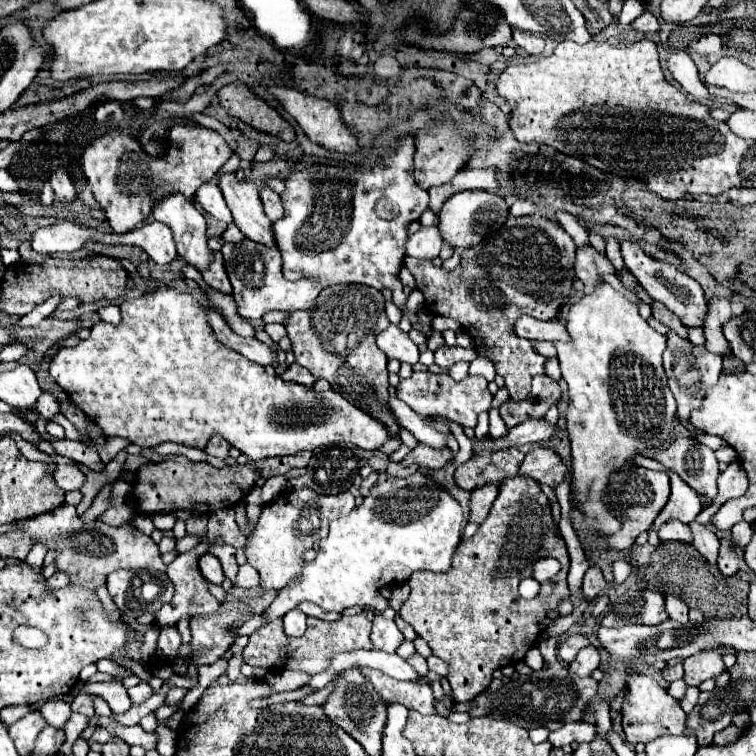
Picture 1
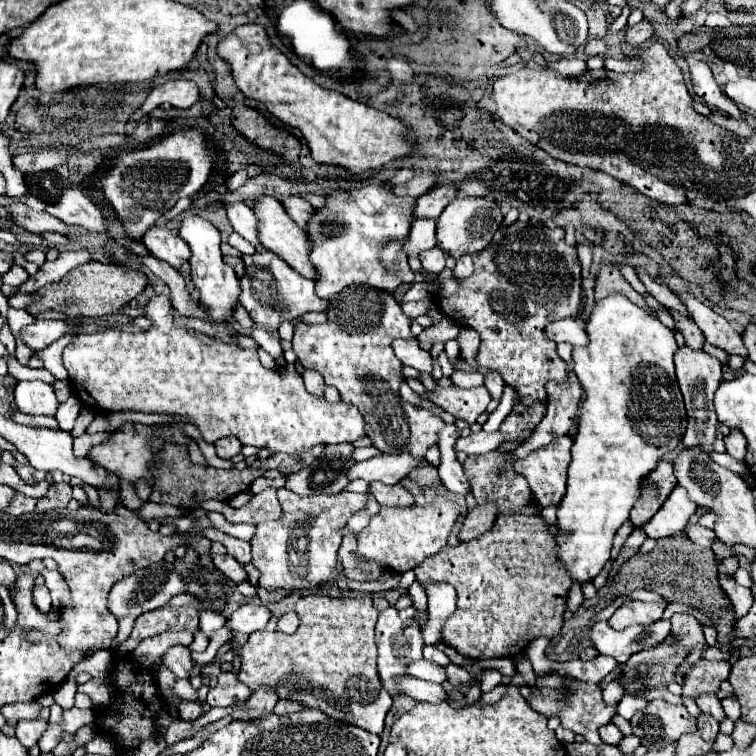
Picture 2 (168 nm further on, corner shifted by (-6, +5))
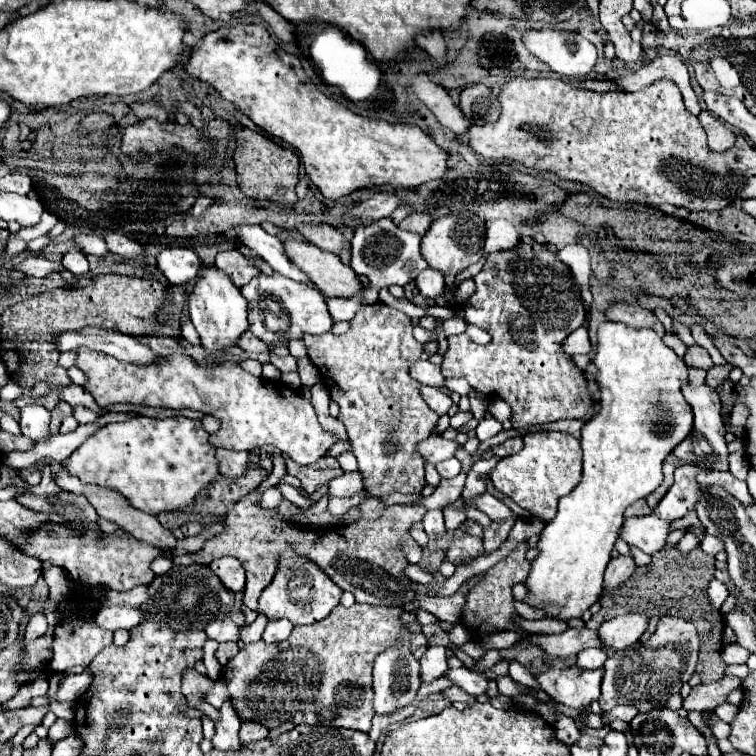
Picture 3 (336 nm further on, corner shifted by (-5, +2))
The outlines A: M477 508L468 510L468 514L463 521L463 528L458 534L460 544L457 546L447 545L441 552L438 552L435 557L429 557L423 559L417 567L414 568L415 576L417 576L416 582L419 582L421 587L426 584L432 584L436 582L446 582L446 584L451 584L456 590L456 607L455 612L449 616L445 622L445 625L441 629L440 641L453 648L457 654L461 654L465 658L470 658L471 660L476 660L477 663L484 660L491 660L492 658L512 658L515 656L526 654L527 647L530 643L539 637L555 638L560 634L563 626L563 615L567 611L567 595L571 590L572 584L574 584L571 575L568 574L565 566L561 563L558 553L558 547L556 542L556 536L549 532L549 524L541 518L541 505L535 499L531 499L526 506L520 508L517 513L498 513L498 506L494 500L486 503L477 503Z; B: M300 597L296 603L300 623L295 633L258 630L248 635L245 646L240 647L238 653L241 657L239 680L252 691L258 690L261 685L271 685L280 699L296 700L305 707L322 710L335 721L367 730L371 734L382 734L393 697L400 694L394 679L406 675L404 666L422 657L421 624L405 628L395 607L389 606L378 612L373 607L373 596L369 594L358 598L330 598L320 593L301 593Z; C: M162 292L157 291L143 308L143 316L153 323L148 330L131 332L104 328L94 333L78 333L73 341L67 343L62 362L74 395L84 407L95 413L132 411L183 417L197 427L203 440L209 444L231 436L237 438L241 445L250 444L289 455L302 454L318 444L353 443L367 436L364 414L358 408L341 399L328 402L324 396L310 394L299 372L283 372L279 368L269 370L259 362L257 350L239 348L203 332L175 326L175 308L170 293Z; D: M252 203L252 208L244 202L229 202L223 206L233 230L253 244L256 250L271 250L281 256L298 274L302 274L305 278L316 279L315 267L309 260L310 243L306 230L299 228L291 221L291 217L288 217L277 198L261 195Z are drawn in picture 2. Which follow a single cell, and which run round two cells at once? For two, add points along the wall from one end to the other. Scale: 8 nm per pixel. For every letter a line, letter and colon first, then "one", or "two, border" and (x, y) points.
A: two, border (498, 513), (494, 522), (486, 531), (476, 537), (460, 542)
B: two, border (378, 612), (374, 634), (375, 661), (380, 682), (392, 697)
C: one
D: two, border (252, 208), (251, 211), (256, 221), (257, 239), (264, 248)

